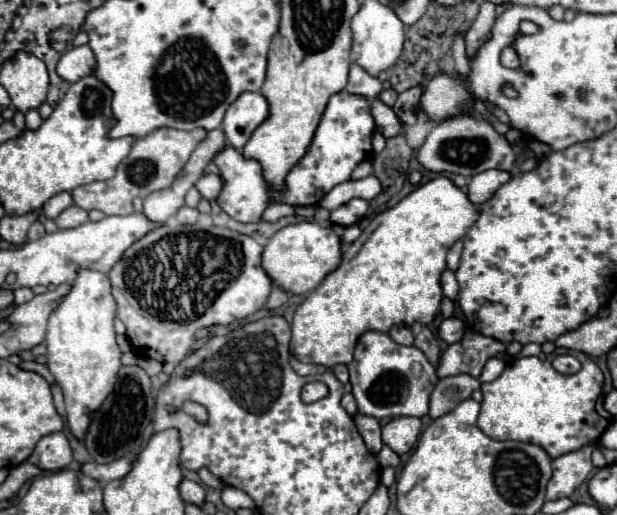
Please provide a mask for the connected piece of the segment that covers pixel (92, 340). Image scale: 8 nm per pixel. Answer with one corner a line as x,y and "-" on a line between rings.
80,271
72,283
72,291
62,299
60,307
48,319
46,355
48,369
62,387
66,401
66,419
72,435
78,441
86,439
92,415
102,407
114,389
120,369
120,349
114,333
116,301
110,295
108,275
98,271

